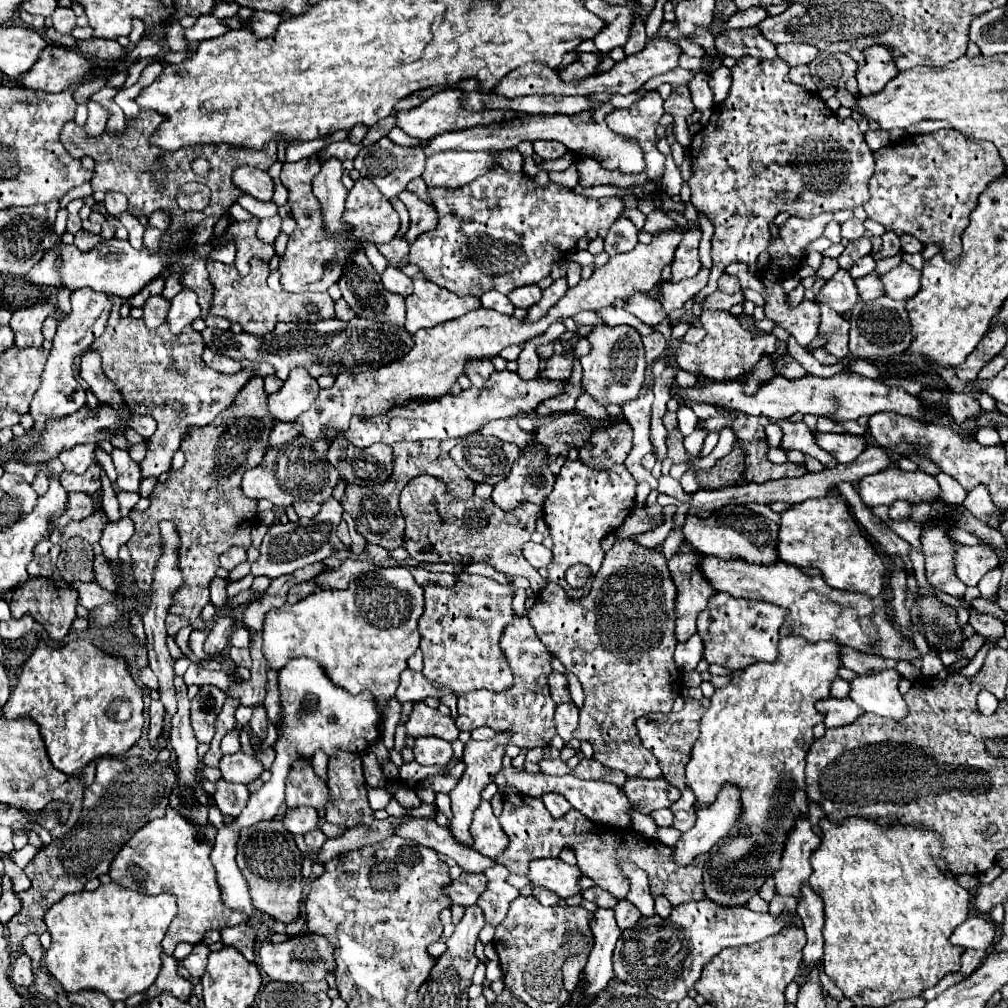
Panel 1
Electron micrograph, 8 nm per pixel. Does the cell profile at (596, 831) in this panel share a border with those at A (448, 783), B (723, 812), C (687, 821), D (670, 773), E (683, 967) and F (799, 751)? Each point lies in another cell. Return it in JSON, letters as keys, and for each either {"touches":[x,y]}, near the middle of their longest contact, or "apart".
{"A":"apart","B":{"touches":[688,861]},"C":"apart","D":"apart","E":{"touches":[688,901]},"F":{"touches":[703,876]}}

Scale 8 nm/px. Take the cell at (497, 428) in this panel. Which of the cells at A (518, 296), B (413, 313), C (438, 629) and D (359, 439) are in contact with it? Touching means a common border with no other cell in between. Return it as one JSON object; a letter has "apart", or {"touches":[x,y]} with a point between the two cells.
{"A":"apart","B":"apart","C":"apart","D":{"touches":[497,419]}}

